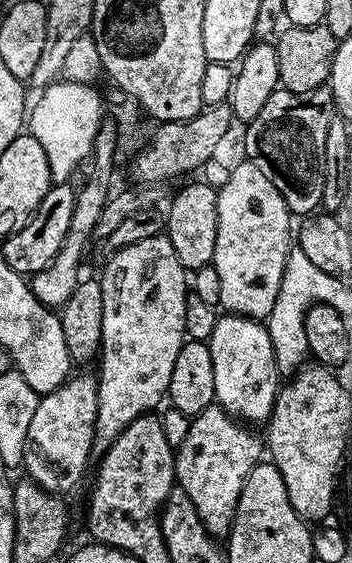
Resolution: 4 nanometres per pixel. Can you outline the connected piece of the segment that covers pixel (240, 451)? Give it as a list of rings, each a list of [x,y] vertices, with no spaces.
[[[214,402],[191,417],[186,438],[174,450],[177,485],[190,497],[190,502],[194,502],[194,510],[198,510],[198,518],[202,518],[211,536],[227,537],[238,498],[242,498],[242,486],[246,486],[252,467],[261,463],[265,455],[265,441],[261,437],[259,440],[251,431],[255,432]]]

